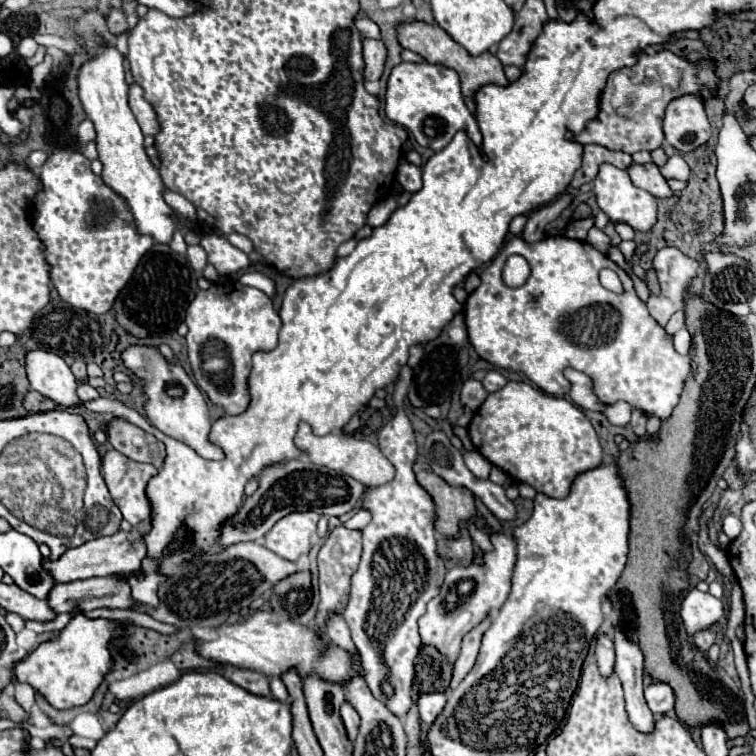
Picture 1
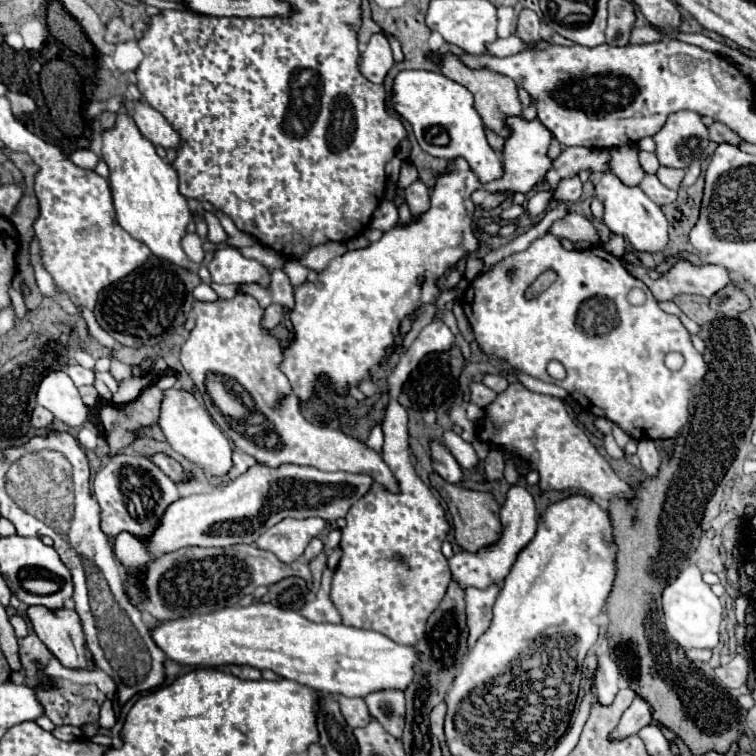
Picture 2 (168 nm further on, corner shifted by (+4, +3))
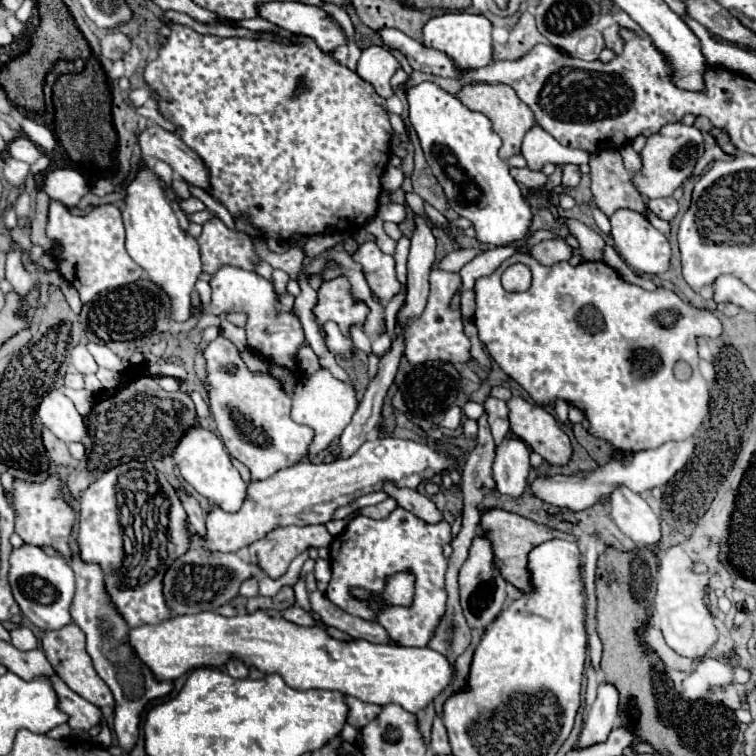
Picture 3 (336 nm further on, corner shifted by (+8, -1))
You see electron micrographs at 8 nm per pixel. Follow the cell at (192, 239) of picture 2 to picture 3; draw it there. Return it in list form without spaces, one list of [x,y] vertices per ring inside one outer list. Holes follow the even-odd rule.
[[[217,216],[203,224],[203,232],[197,242],[201,248],[203,272],[207,274],[215,274],[221,266],[235,266],[255,272],[257,262],[261,260],[255,252],[251,236],[227,228]]]

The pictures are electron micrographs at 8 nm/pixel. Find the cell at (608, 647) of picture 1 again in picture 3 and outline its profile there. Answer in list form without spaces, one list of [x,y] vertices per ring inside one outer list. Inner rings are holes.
[[[603,682],[597,690],[597,700],[593,702],[587,720],[585,720],[585,728],[579,736],[577,748],[587,748],[599,742],[605,742],[611,734],[611,730],[615,726],[619,726],[619,716],[617,716],[617,704],[619,704],[619,696],[615,686]]]

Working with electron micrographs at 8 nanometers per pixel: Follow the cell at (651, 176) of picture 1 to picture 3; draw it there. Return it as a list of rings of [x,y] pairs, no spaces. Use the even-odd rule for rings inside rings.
[[[655,198],[655,200],[649,200],[647,202],[647,206],[649,206],[649,210],[653,212],[653,214],[657,214],[661,220],[671,220],[671,218],[675,218],[675,214],[677,214],[677,202],[675,202],[675,198]]]

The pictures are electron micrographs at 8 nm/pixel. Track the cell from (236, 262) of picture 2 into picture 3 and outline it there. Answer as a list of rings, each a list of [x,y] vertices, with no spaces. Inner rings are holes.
[[[223,266],[217,274],[213,274],[211,288],[213,288],[213,298],[209,304],[211,314],[215,314],[215,316],[231,314],[231,312],[247,314],[245,332],[247,332],[249,348],[255,354],[259,354],[267,360],[273,360],[277,366],[283,366],[283,368],[291,370],[293,374],[299,374],[297,350],[301,346],[307,346],[309,342],[305,340],[303,326],[301,326],[299,318],[293,312],[279,312],[275,308],[277,294],[265,278],[261,278],[255,272],[247,272],[247,270],[233,268],[233,266]]]

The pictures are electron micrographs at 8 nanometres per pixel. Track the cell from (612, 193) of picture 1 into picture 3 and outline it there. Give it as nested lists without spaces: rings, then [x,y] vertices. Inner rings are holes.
[[[617,210],[611,216],[611,234],[615,240],[615,248],[621,254],[621,258],[639,274],[663,274],[669,270],[671,260],[671,246],[669,240],[655,230],[649,220],[633,210]]]

